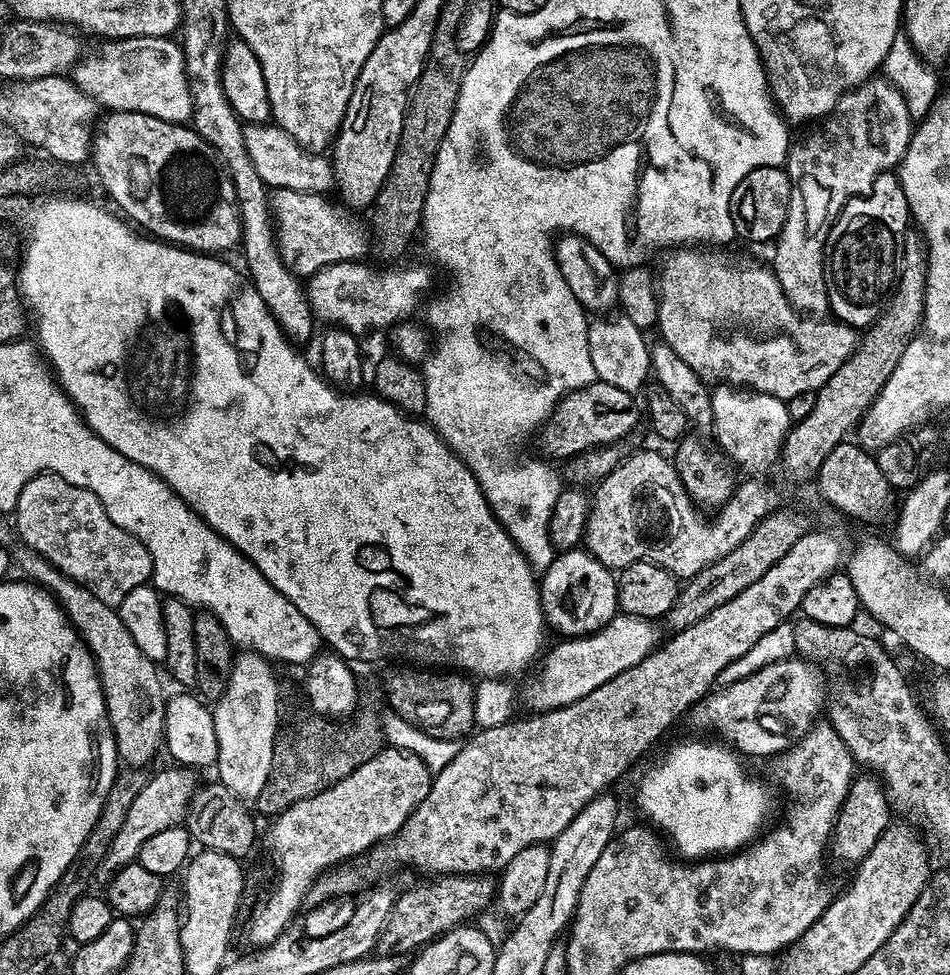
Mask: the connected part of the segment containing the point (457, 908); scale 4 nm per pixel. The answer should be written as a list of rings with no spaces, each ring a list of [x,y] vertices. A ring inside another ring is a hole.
[[[491,875],[442,876],[429,879],[429,884],[420,884],[409,892],[401,891],[392,916],[381,935],[379,951],[384,954],[417,953],[433,940],[454,928],[467,925],[474,916],[482,915],[493,906],[498,896],[497,881]]]

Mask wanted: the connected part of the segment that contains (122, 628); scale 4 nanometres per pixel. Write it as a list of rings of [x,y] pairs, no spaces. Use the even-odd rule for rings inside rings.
[[[21,547],[19,549],[20,553],[16,552],[14,556],[14,564],[15,567],[19,570],[25,581],[31,582],[41,588],[44,589],[45,592],[52,593],[53,596],[56,597],[60,602],[61,608],[64,609],[66,615],[68,615],[68,621],[70,621],[73,626],[75,626],[77,632],[80,633],[85,644],[88,645],[90,651],[92,651],[92,656],[96,660],[96,668],[100,672],[100,681],[102,682],[102,688],[104,690],[104,697],[106,698],[106,706],[108,707],[108,717],[110,718],[110,722],[112,723],[112,729],[114,730],[114,738],[116,739],[116,749],[118,750],[118,754],[120,755],[121,761],[128,768],[138,768],[141,770],[147,769],[149,766],[147,764],[152,764],[156,760],[156,755],[159,752],[162,752],[162,749],[166,744],[166,729],[168,727],[168,701],[169,697],[167,695],[164,696],[164,680],[165,677],[162,675],[160,677],[160,672],[158,669],[157,661],[151,660],[150,658],[146,658],[146,654],[142,654],[142,650],[138,650],[138,642],[134,642],[134,638],[130,634],[130,630],[126,630],[126,622],[122,622],[122,618],[120,617],[119,611],[117,609],[111,608],[110,606],[106,606],[106,602],[102,602],[102,598],[98,598],[94,593],[88,588],[83,588],[81,584],[76,584],[72,580],[68,579],[68,577],[63,576],[59,570],[55,566],[53,566],[50,562],[46,562],[37,552],[31,552],[26,547]]]

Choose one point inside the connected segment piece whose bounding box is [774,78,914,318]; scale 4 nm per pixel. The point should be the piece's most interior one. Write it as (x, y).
(866, 136)

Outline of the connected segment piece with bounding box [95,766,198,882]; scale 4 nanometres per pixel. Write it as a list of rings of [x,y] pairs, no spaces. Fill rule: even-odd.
[[[183,766],[171,767],[165,772],[158,773],[157,776],[153,775],[148,781],[146,790],[142,790],[142,794],[138,794],[138,799],[134,801],[134,806],[130,809],[122,831],[118,833],[118,838],[114,838],[114,846],[108,851],[106,858],[100,864],[100,869],[96,872],[97,881],[107,882],[118,875],[127,864],[139,861],[143,844],[154,835],[171,828],[179,828],[185,823],[198,789],[197,773],[193,769]]]

